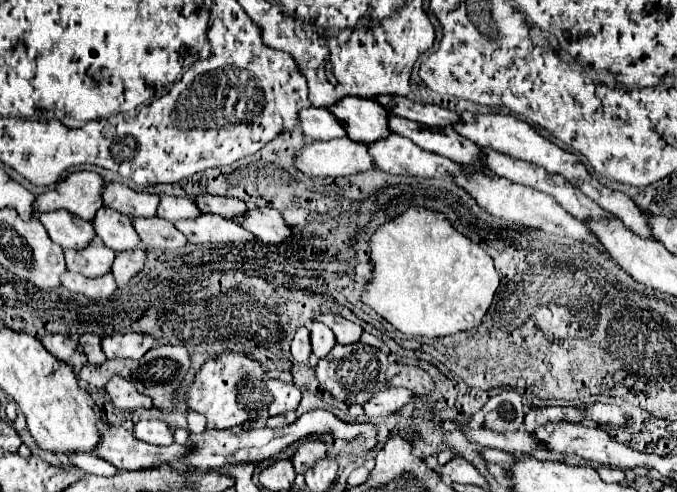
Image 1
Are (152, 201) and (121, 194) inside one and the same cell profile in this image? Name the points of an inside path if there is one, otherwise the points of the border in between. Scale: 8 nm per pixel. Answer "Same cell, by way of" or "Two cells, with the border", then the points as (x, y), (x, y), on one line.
Same cell, by way of (137, 199)

